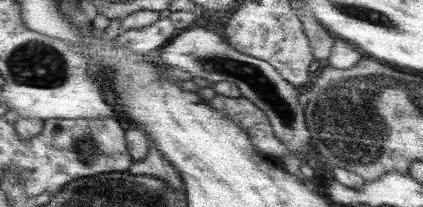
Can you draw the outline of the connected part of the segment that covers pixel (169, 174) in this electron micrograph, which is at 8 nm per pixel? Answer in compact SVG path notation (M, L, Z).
M149 144L147 156L142 161L133 162L126 171L134 175L147 175L161 179L173 190L181 190L183 187L182 177L176 168L152 144Z

